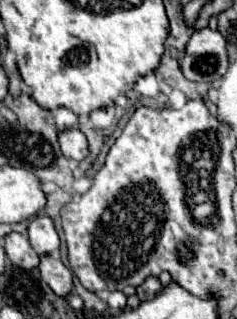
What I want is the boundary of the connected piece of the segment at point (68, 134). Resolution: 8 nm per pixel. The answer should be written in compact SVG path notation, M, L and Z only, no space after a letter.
M65 129L59 133L59 145L65 157L81 161L87 157L87 139L79 129Z

